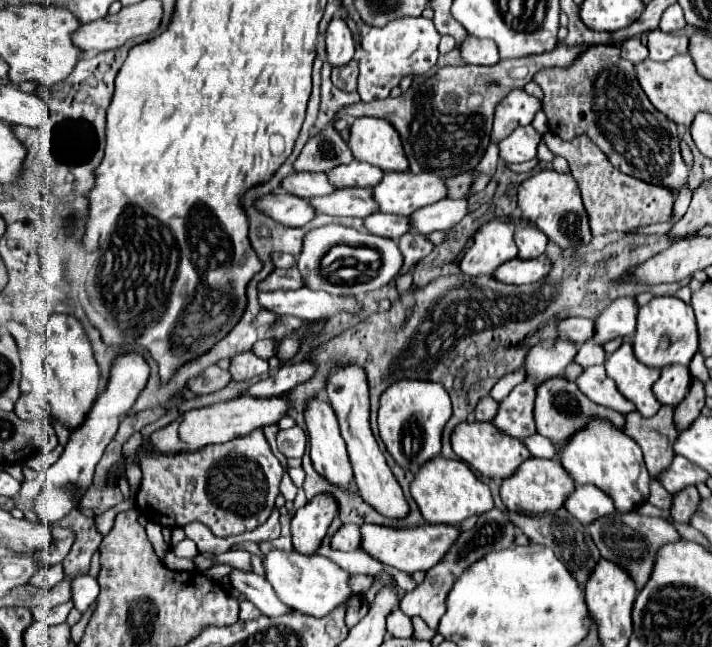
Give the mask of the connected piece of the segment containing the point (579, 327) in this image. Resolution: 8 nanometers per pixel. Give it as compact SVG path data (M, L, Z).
M577 317L565 319L559 323L559 333L569 337L571 341L575 341L577 345L581 345L595 335L595 321L593 319L577 319Z

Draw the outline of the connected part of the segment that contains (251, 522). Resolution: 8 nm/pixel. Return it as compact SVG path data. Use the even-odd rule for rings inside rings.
M261 429L197 451L175 455L143 453L141 471L143 479L135 495L139 515L169 529L199 521L217 537L239 535L265 523L275 507L279 483L285 473Z

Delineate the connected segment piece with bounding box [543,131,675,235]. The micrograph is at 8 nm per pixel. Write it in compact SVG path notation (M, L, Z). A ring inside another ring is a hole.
M549 131L543 135L543 141L553 153L567 159L571 175L581 189L583 205L589 213L589 223L591 223L593 235L605 235L611 231L628 233L643 225L671 219L675 195L665 187L649 185L635 177L627 177L627 175L615 171L615 167L611 167L611 163L605 159L605 155L599 151L599 147L595 147L595 143L591 139L587 139L587 135L581 135L573 141L561 141L557 135L553 135ZM603 217L609 217L609 219L603 219Z

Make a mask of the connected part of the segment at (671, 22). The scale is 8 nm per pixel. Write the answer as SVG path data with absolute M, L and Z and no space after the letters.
M673 3L671 7L665 9L665 13L661 15L661 23L659 23L659 29L661 31L679 31L685 27L685 19L683 19L683 11L677 3Z

